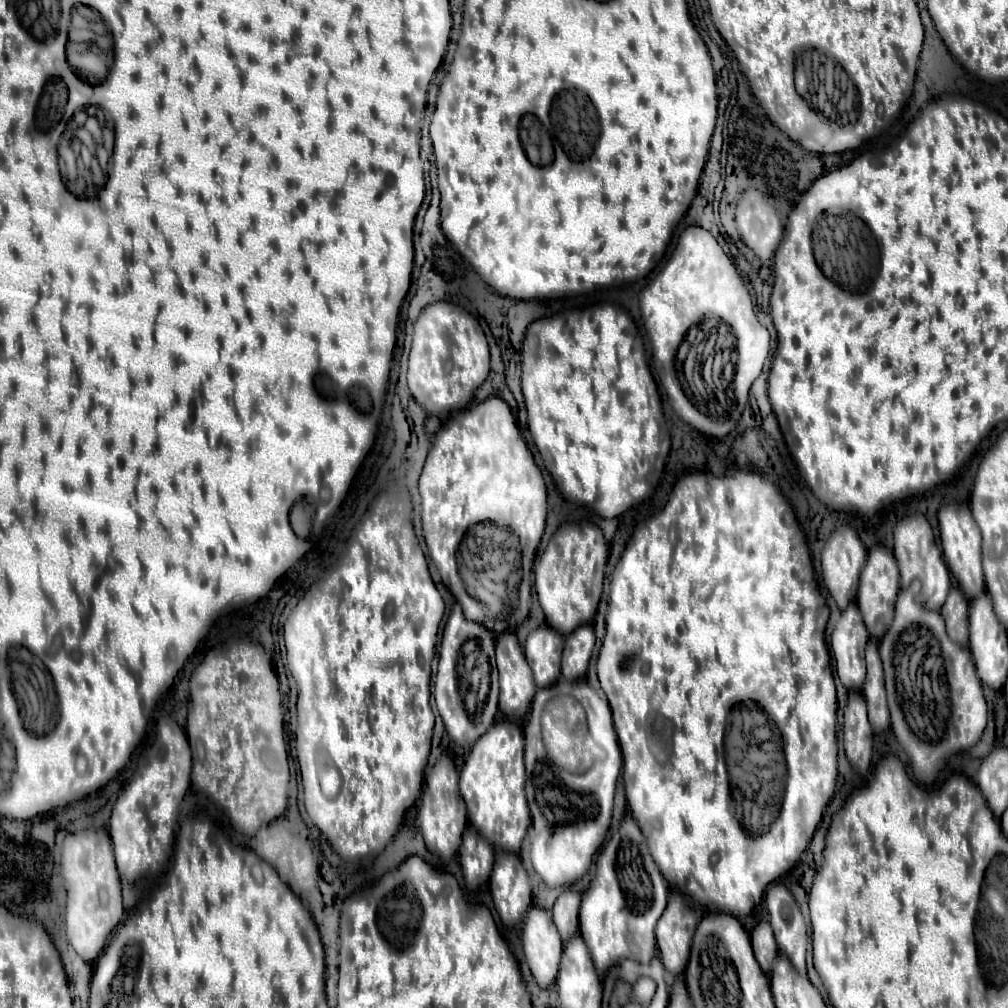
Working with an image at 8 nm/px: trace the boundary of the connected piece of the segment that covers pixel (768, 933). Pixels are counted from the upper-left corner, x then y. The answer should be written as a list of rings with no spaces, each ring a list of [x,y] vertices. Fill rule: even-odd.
[[[763,920],[755,926],[755,930],[751,932],[751,944],[753,944],[753,952],[755,952],[755,958],[757,958],[759,966],[763,968],[763,972],[769,974],[771,964],[777,956],[777,944],[775,944],[773,928],[767,920]]]

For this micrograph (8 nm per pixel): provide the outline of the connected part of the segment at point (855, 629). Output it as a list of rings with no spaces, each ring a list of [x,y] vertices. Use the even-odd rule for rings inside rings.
[[[855,602],[847,604],[841,612],[841,618],[831,634],[831,650],[837,662],[837,674],[845,688],[859,690],[863,686],[865,676],[865,644],[869,640],[869,632],[865,628],[863,616]]]

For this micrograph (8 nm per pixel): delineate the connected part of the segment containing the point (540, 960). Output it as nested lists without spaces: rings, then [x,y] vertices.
[[[531,906],[523,920],[523,952],[539,986],[551,986],[559,972],[563,952],[561,936],[551,920],[551,912]]]

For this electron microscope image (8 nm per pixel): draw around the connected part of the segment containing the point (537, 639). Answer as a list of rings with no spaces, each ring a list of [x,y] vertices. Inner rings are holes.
[[[547,624],[535,628],[527,636],[525,656],[539,688],[551,686],[561,676],[561,652],[563,636]]]

